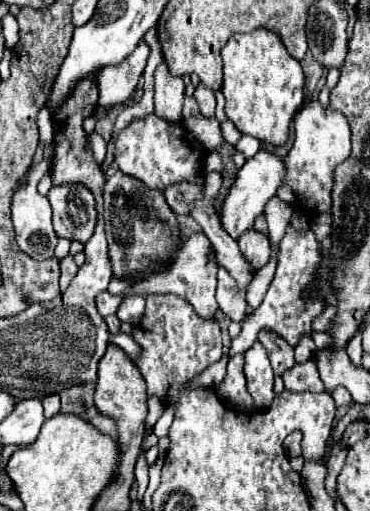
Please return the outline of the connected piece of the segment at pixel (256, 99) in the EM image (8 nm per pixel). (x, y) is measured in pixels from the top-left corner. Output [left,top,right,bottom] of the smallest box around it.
[222,29,304,145]

